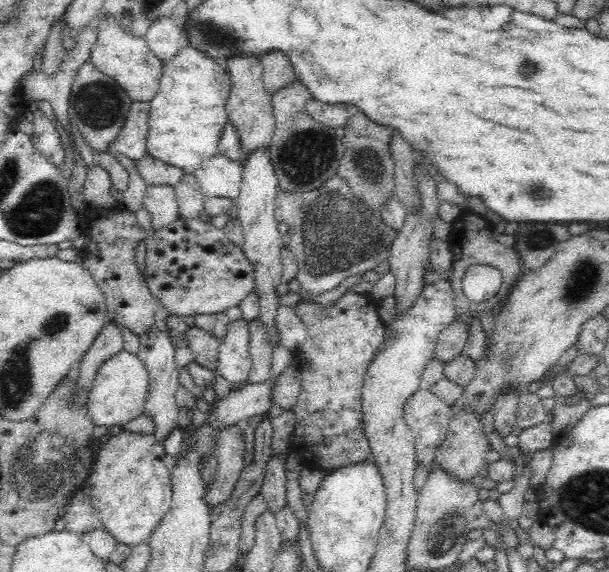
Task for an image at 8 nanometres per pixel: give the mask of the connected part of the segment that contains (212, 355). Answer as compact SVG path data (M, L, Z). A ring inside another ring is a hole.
M192 325L185 332L185 339L187 339L187 344L192 348L193 359L196 362L206 366L208 369L217 369L220 338Z

